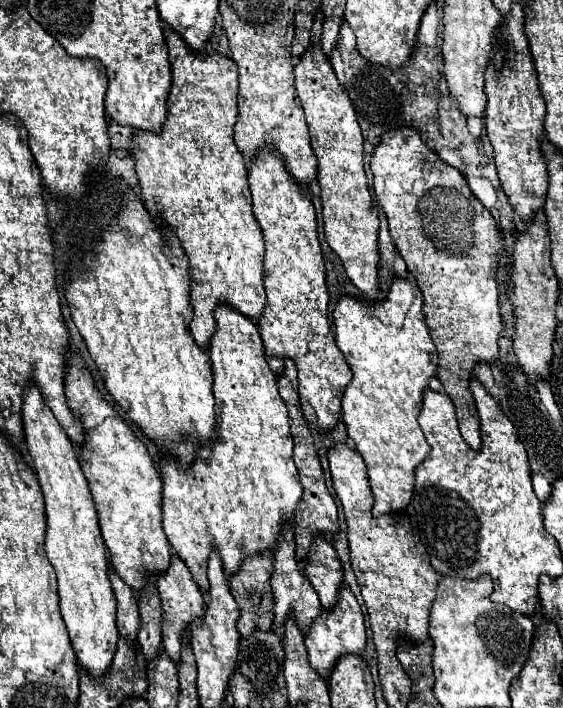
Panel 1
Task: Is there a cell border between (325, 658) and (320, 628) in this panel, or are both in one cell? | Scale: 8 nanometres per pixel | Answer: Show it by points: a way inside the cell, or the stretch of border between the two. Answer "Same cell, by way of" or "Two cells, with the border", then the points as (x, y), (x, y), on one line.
Same cell, by way of (332, 652)

